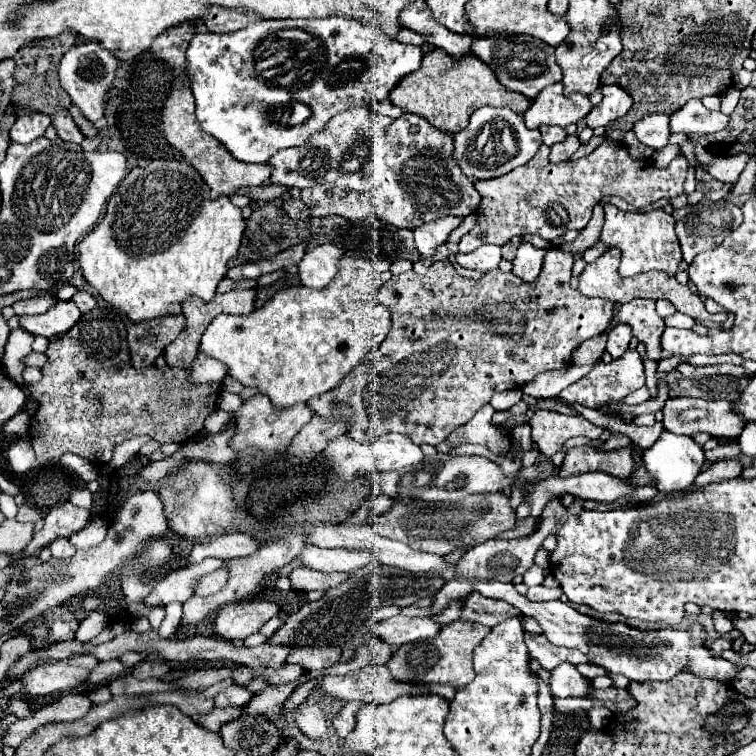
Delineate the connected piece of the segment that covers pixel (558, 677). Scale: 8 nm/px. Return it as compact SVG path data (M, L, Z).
M559 664L551 672L551 694L559 698L569 698L569 696L587 696L589 694L589 682L585 676L577 672L573 664Z

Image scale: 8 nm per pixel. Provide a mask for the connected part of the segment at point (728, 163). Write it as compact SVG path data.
M689 140L691 144L695 144L695 150L697 150L697 158L699 158L699 164L719 182L723 184L729 184L729 186L735 186L735 182L739 180L739 174L743 172L745 164L747 164L747 156L745 154L739 154L739 156L733 156L733 158L719 158L719 156L713 156L709 154L699 142L695 140Z

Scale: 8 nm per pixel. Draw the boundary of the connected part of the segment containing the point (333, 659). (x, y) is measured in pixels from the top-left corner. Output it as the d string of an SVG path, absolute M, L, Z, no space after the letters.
M305 646L305 648L293 648L287 656L287 664L299 664L307 672L311 670L325 670L329 666L335 666L339 662L341 648L337 646L327 646L327 648L317 648L317 646Z

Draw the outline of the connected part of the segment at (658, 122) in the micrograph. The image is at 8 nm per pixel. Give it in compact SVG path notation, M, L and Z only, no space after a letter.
M649 114L639 120L633 128L635 136L649 148L659 150L669 144L669 116L667 114Z

